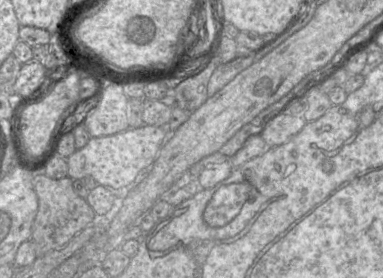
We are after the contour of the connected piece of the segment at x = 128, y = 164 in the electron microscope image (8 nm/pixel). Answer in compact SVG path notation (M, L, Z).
M144 124L113 135L91 137L82 149L66 159L68 177L75 180L91 176L98 185L106 188L124 187L133 182L141 170L153 164L168 136L166 127Z

